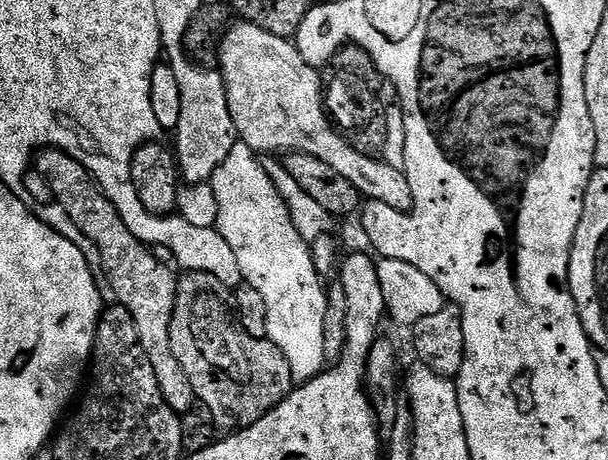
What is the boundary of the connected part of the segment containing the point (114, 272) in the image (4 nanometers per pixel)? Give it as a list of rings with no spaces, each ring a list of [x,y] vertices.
[[[47,148],[37,155],[36,168],[46,177],[48,184],[52,184],[55,203],[68,212],[74,225],[78,226],[78,234],[88,238],[102,253],[106,278],[118,297],[115,299],[128,308],[128,312],[132,312],[132,320],[136,320],[136,332],[140,332],[144,352],[148,360],[152,360],[164,400],[180,416],[191,413],[196,406],[194,389],[170,350],[170,325],[174,319],[174,305],[178,302],[179,275],[174,275],[156,255],[150,254],[154,253],[151,247],[130,231],[116,203],[104,193],[97,178],[84,168],[84,164],[80,164],[80,160],[65,150]]]

